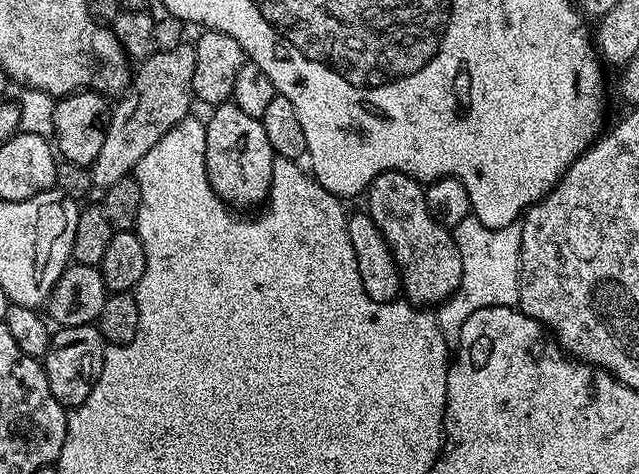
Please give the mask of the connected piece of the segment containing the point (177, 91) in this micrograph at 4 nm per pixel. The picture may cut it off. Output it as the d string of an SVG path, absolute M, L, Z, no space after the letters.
M183 43L174 49L155 50L148 60L141 62L136 76L127 86L124 96L115 102L111 110L108 131L105 133L104 144L93 164L90 166L91 187L87 202L101 204L108 188L120 179L129 176L140 159L144 157L180 121L189 116L191 105L194 104L194 88L192 87L193 72L196 69L196 55L193 44Z

